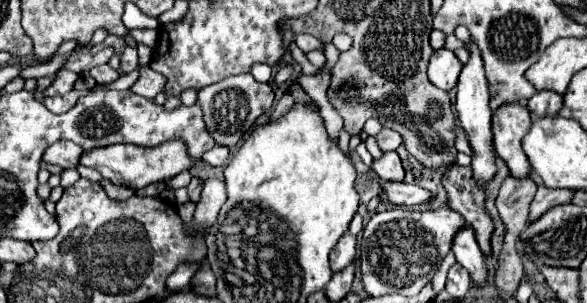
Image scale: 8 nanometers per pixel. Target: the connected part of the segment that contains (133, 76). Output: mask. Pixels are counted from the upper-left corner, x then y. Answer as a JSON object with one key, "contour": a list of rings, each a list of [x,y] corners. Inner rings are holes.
{"contour":[[[138,65],[138,68],[136,70],[133,70],[132,72],[126,74],[125,76],[121,76],[118,78],[118,80],[110,83],[110,84],[97,84],[95,87],[95,90],[127,90],[134,84],[136,79],[138,79],[138,76],[140,74],[140,65]]]}

